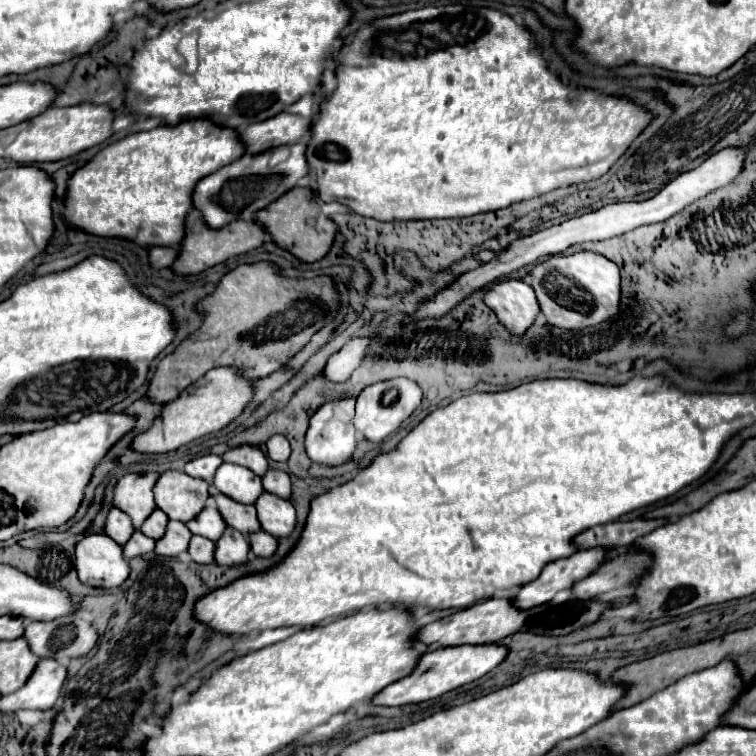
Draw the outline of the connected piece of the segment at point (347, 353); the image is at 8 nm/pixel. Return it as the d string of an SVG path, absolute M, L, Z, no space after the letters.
M364 336L364 338L354 338L350 340L340 352L332 354L330 360L326 362L324 374L330 382L344 382L348 380L348 376L352 374L352 370L356 366L360 366L360 362L364 360L366 348L376 340L378 336Z

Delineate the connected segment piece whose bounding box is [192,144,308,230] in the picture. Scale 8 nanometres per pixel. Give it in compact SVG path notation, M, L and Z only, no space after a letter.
M294 144L290 148L290 158L278 166L268 166L270 152L262 154L244 154L240 160L226 164L210 176L204 176L192 192L192 208L202 214L208 228L222 228L234 220L250 220L256 210L266 208L272 200L280 198L288 188L298 186L298 180L306 180L308 166L304 160L304 144Z

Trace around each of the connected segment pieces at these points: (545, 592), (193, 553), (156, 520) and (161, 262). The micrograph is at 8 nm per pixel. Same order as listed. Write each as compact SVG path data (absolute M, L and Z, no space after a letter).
M598 548L588 552L574 552L568 558L548 564L536 580L524 584L520 592L510 598L512 606L516 606L518 610L530 610L534 606L550 602L560 590L572 588L576 580L582 580L584 576L588 576L588 572L594 572L602 564L604 556L606 550Z
M192 536L188 554L198 564L212 564L214 562L214 542L204 536Z
M158 508L144 520L140 532L158 540L160 536L164 536L164 528L166 528L166 522L168 522L168 516L164 516L164 512L160 512Z
M152 248L148 252L148 264L154 268L154 270L162 270L166 266L170 266L172 258L176 258L178 250L176 248Z

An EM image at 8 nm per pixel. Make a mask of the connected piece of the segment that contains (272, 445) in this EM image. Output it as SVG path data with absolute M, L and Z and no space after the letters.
M272 436L272 438L268 438L268 442L266 442L266 452L268 452L268 456L272 458L272 460L276 460L276 462L286 462L288 460L288 456L290 456L290 444L288 444L288 440L284 438L284 436Z

